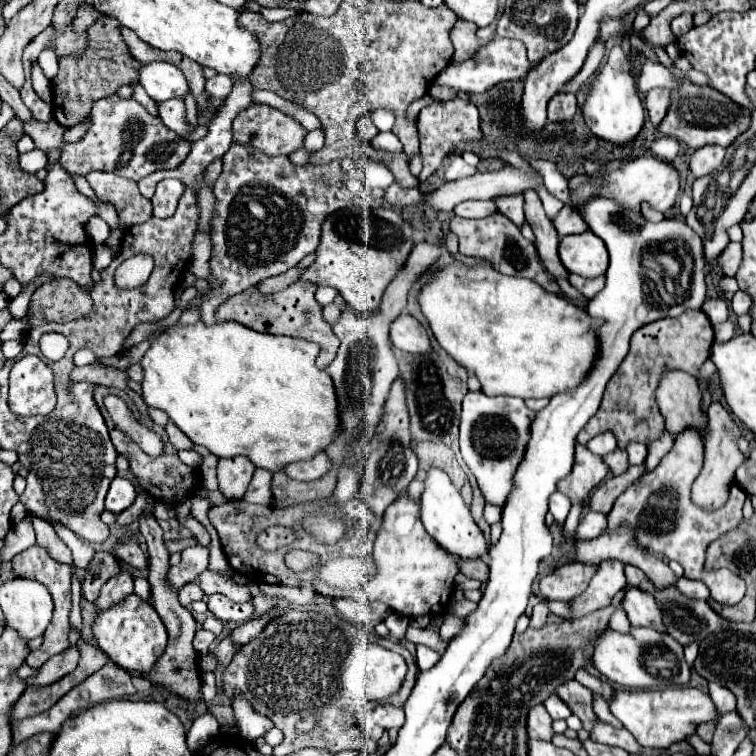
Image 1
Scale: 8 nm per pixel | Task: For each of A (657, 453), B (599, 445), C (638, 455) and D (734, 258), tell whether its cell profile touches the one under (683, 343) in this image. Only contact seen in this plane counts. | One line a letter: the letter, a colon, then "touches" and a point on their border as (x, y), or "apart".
A: touches (657, 439)
B: touches (600, 434)
C: touches (635, 442)
D: apart

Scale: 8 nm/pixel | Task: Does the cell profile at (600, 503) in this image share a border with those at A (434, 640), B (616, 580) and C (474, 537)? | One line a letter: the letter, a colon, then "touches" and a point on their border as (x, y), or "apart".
A: apart
B: apart
C: apart

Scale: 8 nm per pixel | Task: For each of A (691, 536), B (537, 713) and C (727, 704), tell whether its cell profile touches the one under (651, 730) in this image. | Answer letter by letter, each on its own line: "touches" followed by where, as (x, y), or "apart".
A: apart
B: apart
C: touches (712, 701)

